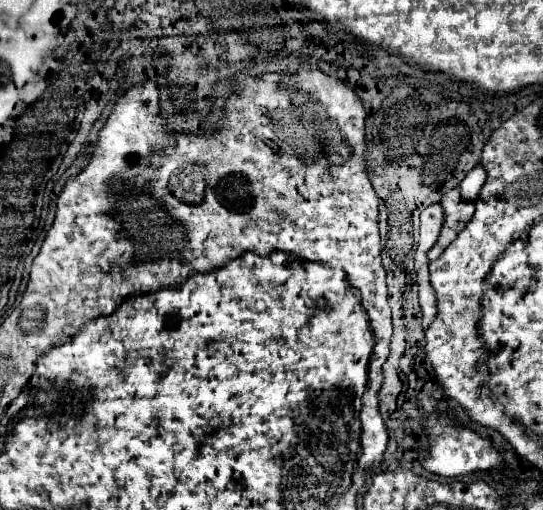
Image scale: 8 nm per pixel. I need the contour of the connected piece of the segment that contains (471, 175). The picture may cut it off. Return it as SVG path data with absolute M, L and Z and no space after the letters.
M477 165L477 167L473 167L467 175L465 175L465 179L463 179L463 183L461 183L461 197L463 199L477 199L479 197L479 191L481 191L481 187L483 187L483 183L485 183L485 179L487 179L487 173L483 171L483 165Z

